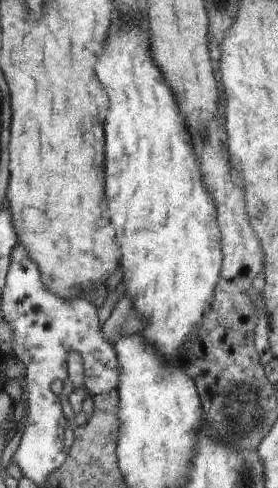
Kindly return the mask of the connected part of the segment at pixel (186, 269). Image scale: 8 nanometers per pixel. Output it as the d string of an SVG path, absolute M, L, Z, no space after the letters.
M132 29L132 31L118 31L118 35L110 35L106 45L104 45L104 51L100 53L98 57L98 63L96 63L96 71L98 71L98 79L104 81L104 87L106 87L106 93L108 93L108 99L110 99L110 111L108 111L108 117L106 117L106 125L104 125L104 131L106 131L105 143L106 143L106 215L114 227L114 233L116 233L116 241L120 245L120 251L122 251L122 273L124 285L126 286L125 295L128 295L132 299L132 305L134 309L140 313L140 317L148 323L146 329L142 331L144 339L148 343L152 343L156 347L158 353L162 353L164 359L172 362L178 355L178 347L180 345L186 345L190 339L194 339L196 335L196 329L198 325L202 323L202 317L204 317L204 311L210 309L210 303L212 303L212 295L214 295L214 287L220 279L219 274L221 271L221 264L224 259L221 249L220 231L216 220L216 205L214 205L214 199L210 199L208 191L204 189L202 185L202 179L200 179L200 171L198 171L198 165L196 165L196 155L192 151L195 142L193 141L190 131L188 131L188 125L178 109L178 103L176 103L177 95L174 95L174 91L170 89L170 85L166 83L164 75L160 75L158 67L152 63L150 59L150 53L148 53L148 47L144 45L144 39L140 37L142 31L140 29Z

